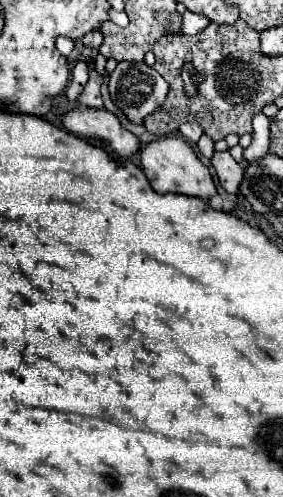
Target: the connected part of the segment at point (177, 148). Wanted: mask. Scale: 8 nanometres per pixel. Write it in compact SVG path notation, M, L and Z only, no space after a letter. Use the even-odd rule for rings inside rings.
M163 136L159 140L153 140L139 148L141 168L151 182L151 188L159 194L185 194L185 196L197 196L197 198L209 198L215 196L215 184L209 174L209 168L197 158L195 150L179 136Z

